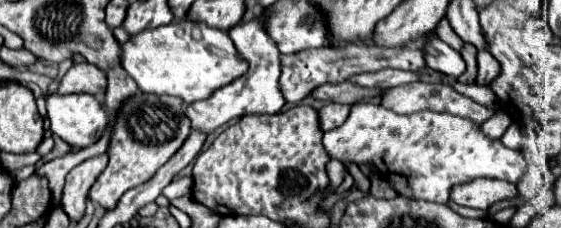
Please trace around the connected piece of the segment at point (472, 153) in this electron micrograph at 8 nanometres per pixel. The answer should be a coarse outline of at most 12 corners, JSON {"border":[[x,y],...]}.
{"border":[[352,105],[330,159],[448,205],[478,177],[518,185],[520,151],[470,119]]}

